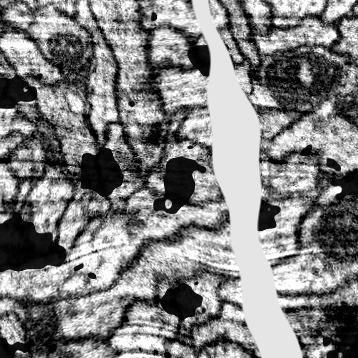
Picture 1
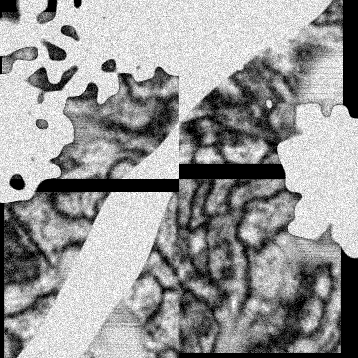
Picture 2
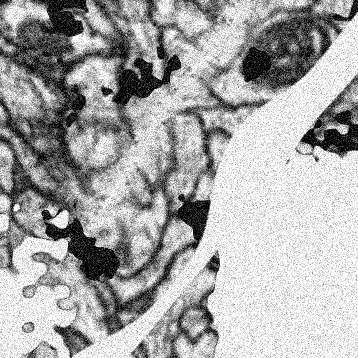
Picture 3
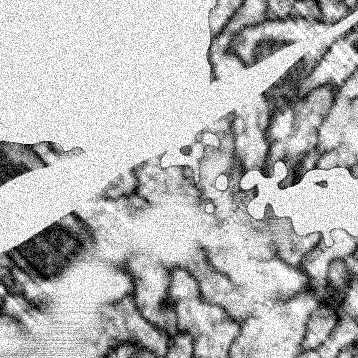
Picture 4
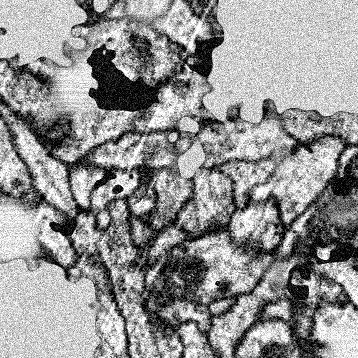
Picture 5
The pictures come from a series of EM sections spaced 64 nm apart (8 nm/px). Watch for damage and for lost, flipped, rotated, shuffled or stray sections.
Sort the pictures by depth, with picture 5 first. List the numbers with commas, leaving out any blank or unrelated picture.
5, 2, 3, 4, 1

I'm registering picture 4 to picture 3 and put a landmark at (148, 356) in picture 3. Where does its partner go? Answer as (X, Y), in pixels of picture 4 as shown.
(224, 351)

